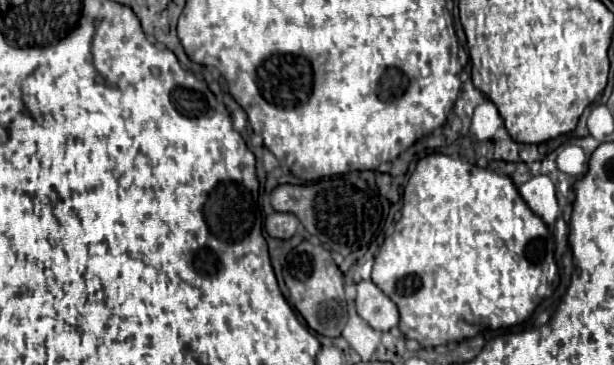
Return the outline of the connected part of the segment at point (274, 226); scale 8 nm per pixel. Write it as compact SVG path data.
M273 212L265 220L265 230L273 238L291 238L297 232L299 220L293 214L283 214L283 212Z

